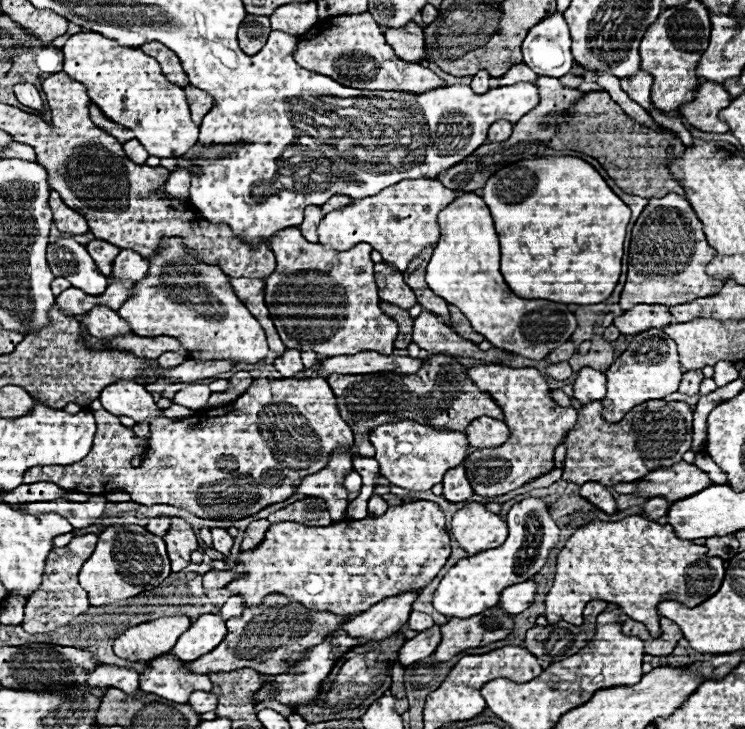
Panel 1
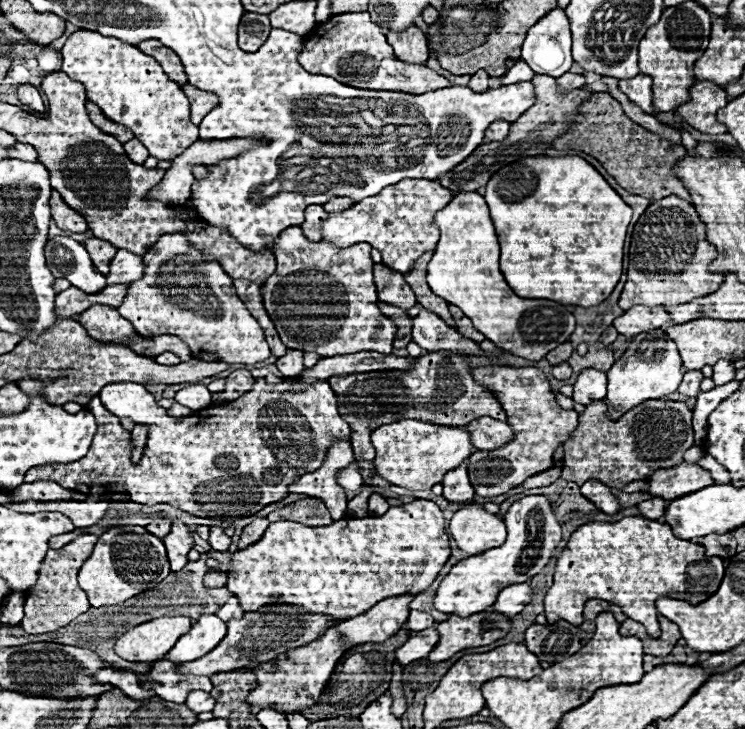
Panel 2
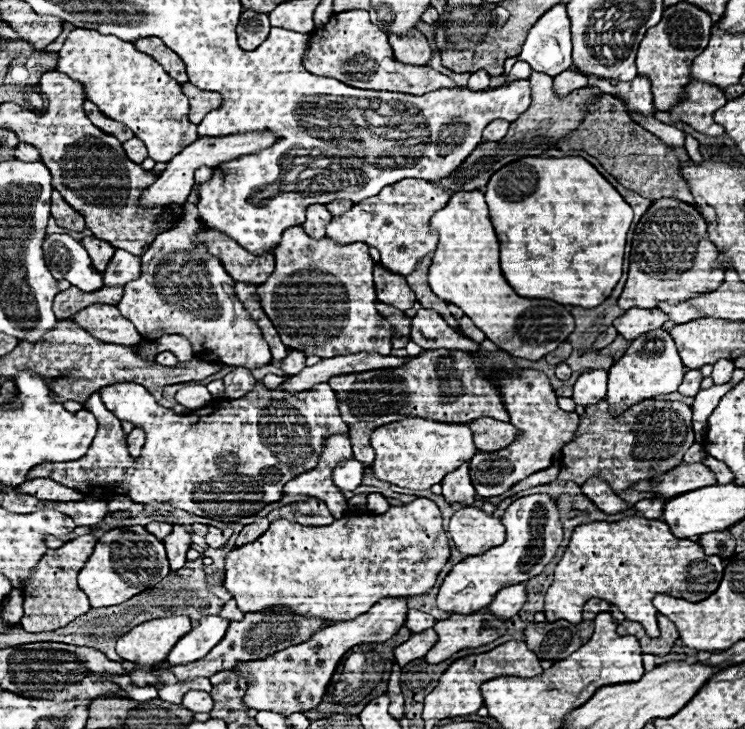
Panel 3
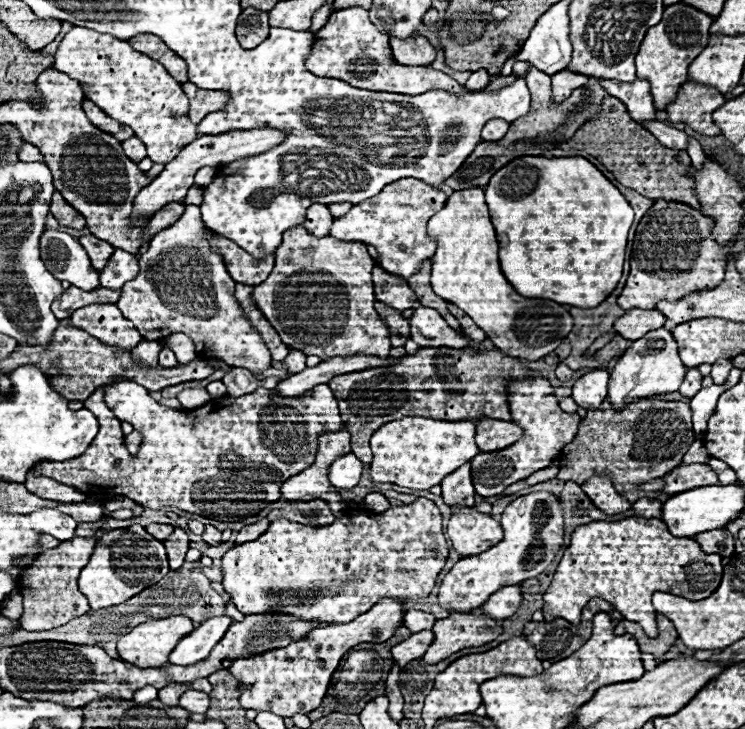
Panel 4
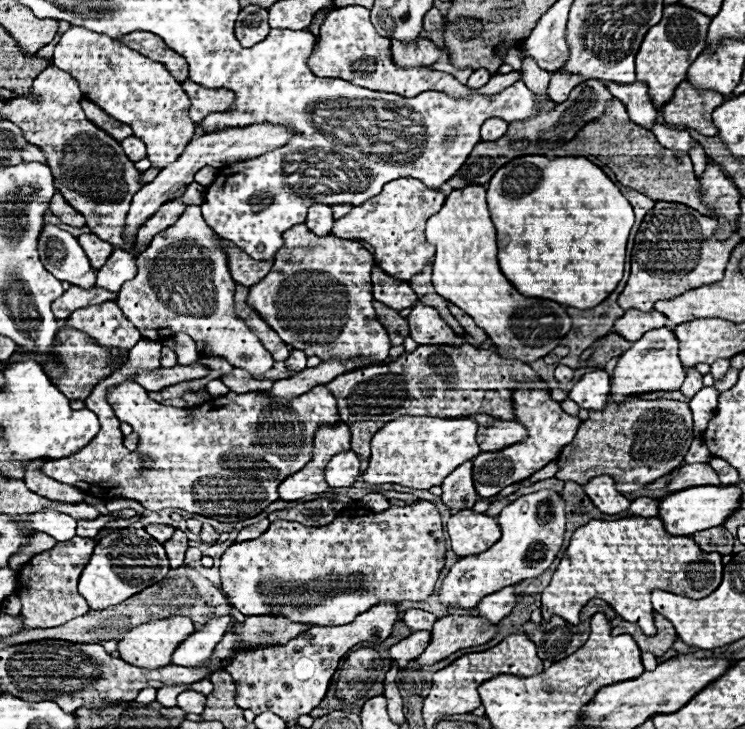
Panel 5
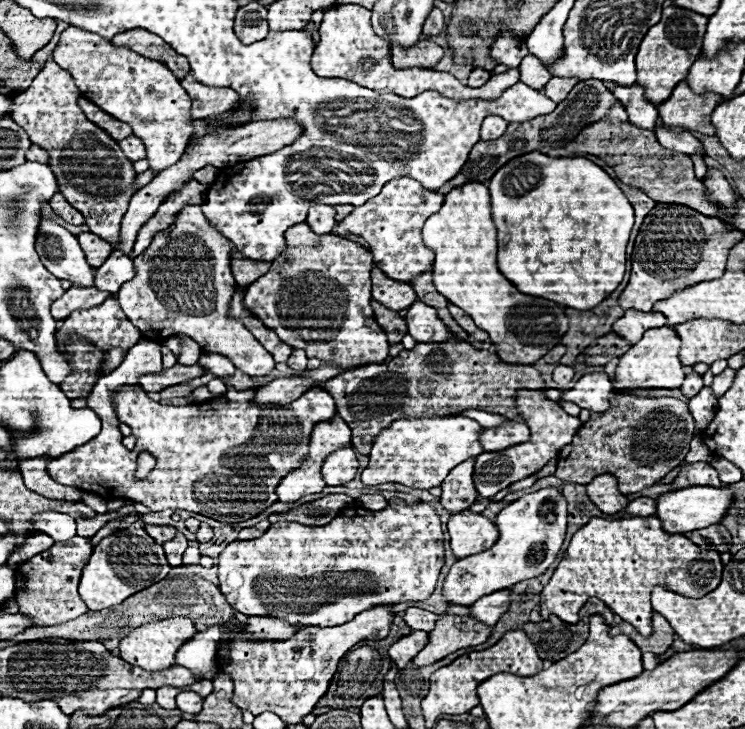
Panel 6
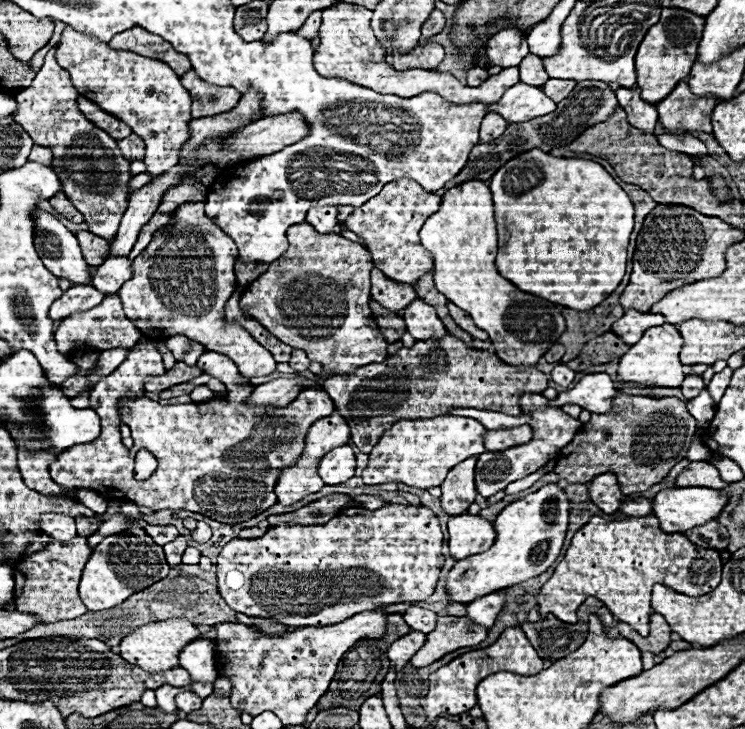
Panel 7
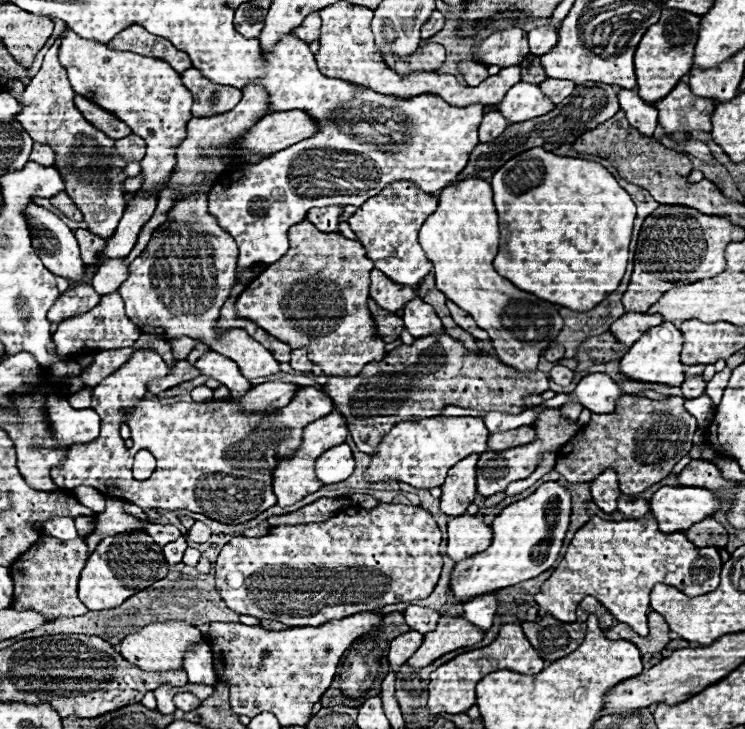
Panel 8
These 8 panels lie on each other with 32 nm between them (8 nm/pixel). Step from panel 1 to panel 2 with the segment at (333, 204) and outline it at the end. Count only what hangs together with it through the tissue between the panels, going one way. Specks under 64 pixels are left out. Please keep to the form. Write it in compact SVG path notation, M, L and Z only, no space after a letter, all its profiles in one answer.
M334 197L328 203L323 205L326 212L341 212L352 206L353 201L347 197Z

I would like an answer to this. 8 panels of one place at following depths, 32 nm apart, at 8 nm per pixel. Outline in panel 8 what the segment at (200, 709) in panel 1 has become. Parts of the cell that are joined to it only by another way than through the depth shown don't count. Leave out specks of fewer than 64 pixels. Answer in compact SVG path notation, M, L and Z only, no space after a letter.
M182 692L182 694L176 694L174 704L182 712L192 712L192 710L196 710L200 706L200 700L194 694L190 694L190 692Z

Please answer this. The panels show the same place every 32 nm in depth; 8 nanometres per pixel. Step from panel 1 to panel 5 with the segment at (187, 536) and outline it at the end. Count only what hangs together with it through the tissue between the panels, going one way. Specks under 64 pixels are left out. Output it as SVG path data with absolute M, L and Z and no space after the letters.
M176 530L174 536L170 540L164 542L168 560L170 560L170 568L180 568L184 564L184 554L188 550L188 538L182 530Z

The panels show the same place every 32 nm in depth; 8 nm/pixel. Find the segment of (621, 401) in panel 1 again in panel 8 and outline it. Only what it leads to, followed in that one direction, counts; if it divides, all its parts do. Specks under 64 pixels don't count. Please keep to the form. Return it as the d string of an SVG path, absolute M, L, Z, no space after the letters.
M664 322L654 326L642 334L642 338L622 356L620 374L628 380L664 384L664 386L680 386L684 380L684 364L680 362L680 350L684 344L684 336L672 322Z

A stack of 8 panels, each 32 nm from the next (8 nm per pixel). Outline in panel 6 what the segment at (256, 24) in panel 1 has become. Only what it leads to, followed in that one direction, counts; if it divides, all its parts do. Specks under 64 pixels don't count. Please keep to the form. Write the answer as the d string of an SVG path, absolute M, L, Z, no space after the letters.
M250 2L248 6L242 6L234 22L236 22L234 32L242 40L242 44L254 44L258 40L264 40L268 34L266 6L258 2Z

